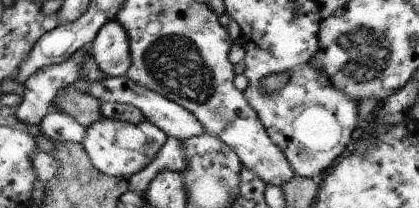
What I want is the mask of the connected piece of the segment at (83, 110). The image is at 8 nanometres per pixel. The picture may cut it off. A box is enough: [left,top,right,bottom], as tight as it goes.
[53,84,104,128]

